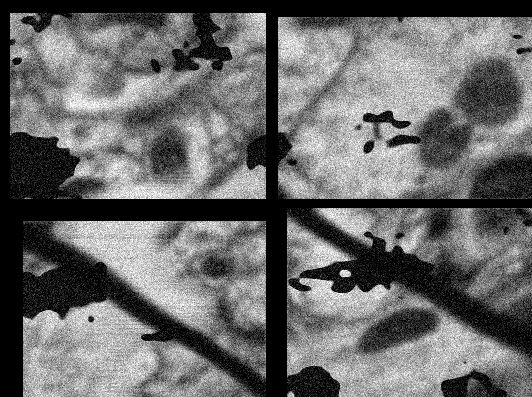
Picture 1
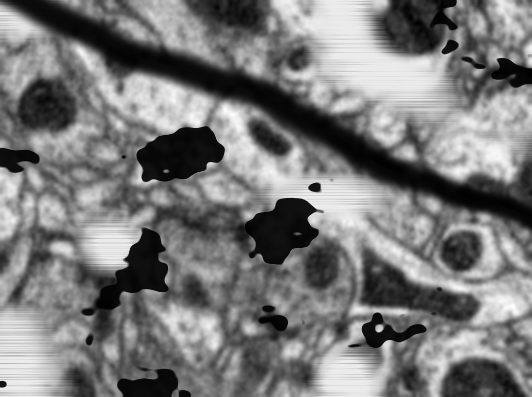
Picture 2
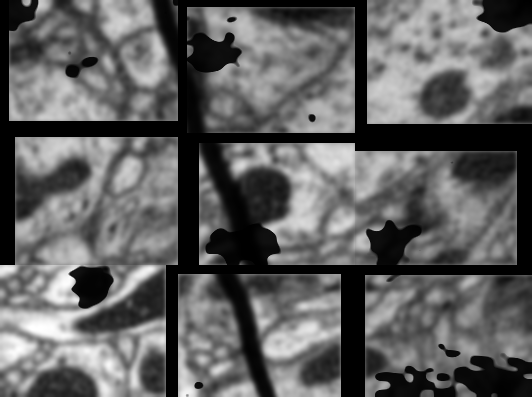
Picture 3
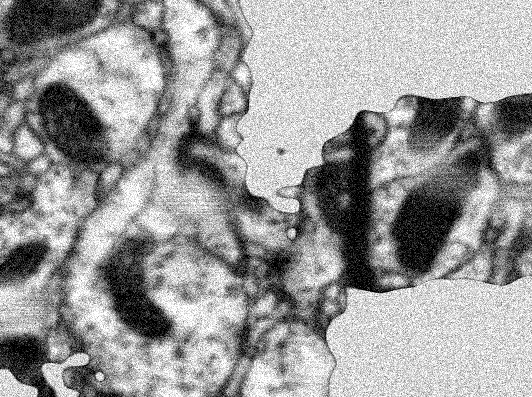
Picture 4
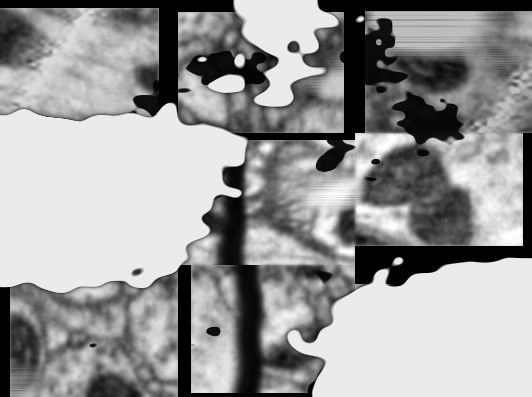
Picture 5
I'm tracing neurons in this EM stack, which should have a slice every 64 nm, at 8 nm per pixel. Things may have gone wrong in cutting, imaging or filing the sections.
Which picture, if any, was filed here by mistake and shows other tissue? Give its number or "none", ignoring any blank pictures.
4

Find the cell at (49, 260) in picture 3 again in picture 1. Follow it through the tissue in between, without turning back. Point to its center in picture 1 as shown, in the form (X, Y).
(56, 45)

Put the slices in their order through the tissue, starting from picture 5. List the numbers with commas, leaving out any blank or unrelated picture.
5, 1, 3, 2

